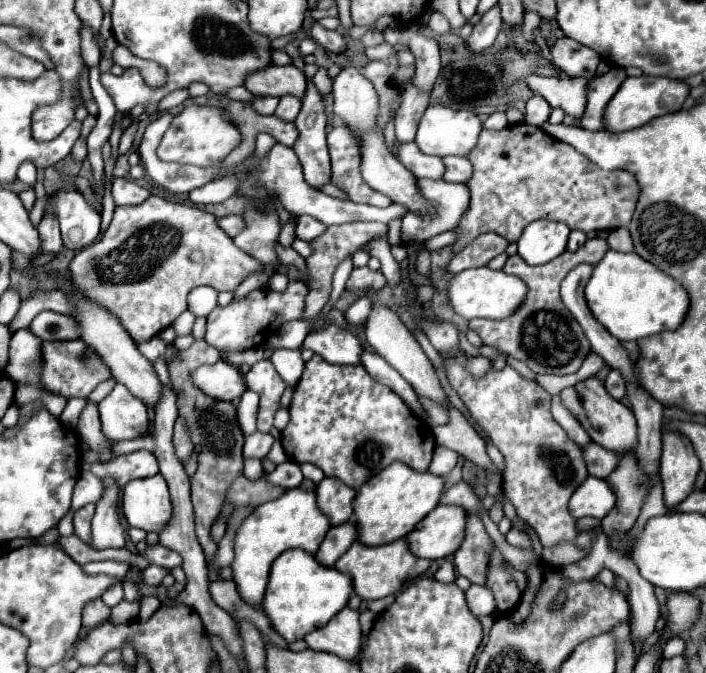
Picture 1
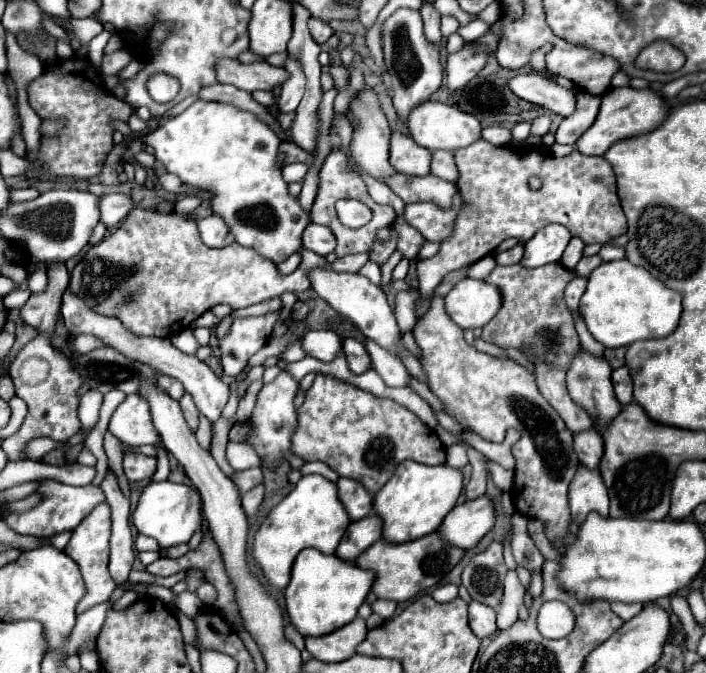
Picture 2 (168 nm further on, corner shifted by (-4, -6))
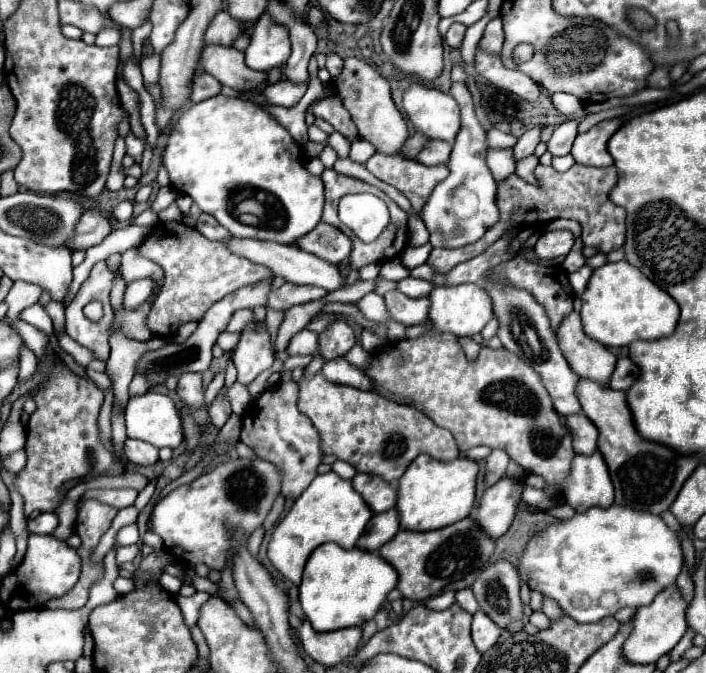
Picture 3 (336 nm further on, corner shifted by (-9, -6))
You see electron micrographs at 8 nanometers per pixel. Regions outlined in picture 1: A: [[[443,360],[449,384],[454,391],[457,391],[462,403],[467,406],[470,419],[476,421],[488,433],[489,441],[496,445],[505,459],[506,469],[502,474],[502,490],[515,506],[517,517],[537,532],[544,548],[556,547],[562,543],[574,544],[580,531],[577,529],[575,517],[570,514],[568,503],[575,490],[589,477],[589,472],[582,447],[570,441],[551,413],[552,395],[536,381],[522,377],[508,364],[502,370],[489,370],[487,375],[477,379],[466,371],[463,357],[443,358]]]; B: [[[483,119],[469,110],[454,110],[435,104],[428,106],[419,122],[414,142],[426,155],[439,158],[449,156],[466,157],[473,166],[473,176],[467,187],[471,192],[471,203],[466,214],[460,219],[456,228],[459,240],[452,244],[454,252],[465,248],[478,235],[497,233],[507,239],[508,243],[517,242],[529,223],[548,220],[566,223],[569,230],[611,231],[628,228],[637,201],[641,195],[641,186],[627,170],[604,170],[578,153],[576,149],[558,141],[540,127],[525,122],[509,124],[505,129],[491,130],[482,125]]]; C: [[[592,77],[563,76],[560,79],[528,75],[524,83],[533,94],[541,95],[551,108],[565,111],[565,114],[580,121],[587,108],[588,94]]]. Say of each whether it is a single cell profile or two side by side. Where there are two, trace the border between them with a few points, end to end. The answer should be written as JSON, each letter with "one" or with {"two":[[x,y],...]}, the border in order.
{"A":"one","B":{"two":[[484,128],[479,133],[476,144],[466,156]]},"C":"one"}

